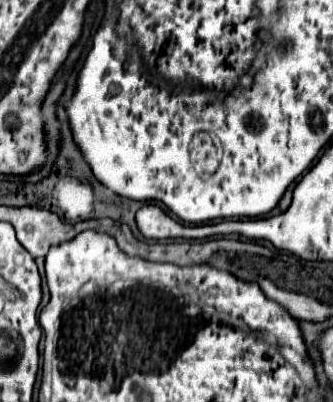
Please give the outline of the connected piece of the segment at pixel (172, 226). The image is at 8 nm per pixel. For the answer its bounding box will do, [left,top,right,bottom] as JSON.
[137,205,199,239]

